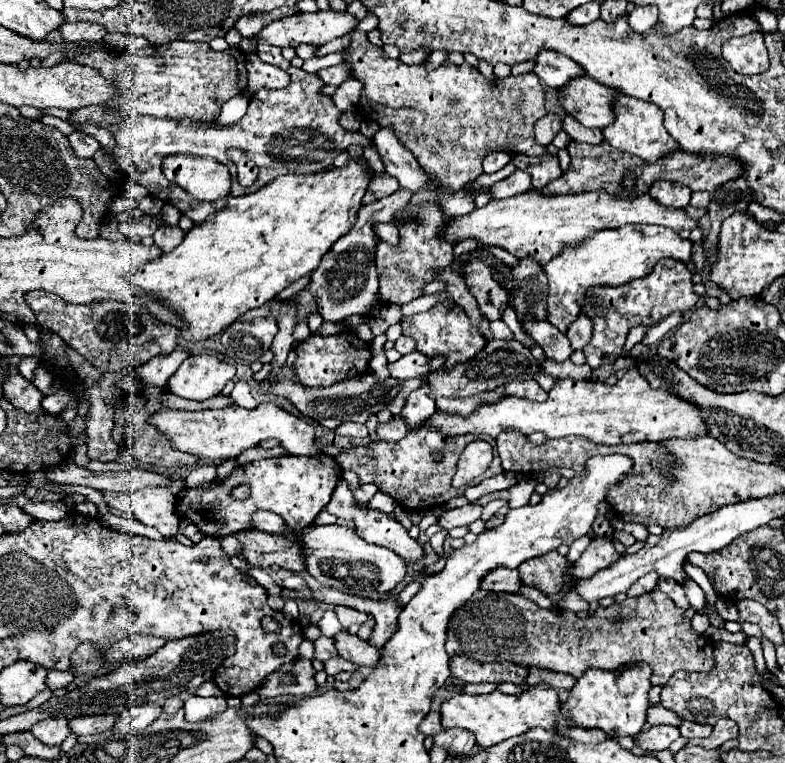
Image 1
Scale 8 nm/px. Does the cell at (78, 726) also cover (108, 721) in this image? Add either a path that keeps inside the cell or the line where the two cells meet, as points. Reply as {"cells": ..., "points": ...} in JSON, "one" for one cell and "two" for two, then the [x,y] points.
{"cells":"one","points":[[93,719]]}

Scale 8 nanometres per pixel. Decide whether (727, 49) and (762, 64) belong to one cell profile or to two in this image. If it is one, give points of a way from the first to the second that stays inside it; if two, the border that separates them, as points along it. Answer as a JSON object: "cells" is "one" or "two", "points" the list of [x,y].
{"cells":"one","points":[[743,50],[751,52]]}

